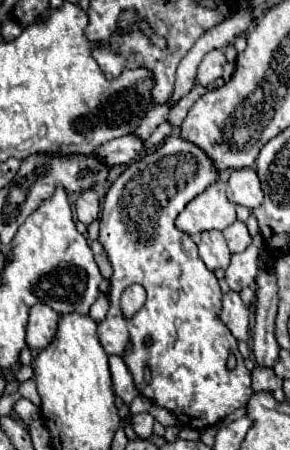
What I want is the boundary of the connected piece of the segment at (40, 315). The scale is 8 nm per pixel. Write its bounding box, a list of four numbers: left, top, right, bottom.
[27,304,59,350]

